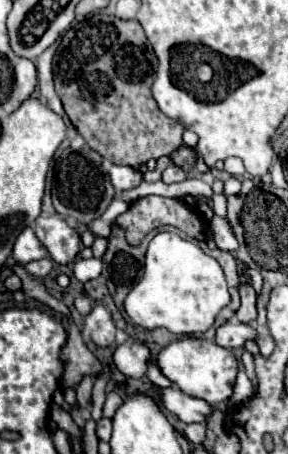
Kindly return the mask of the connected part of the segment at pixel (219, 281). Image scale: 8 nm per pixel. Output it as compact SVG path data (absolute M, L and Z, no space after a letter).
M157 233L151 239L143 268L145 275L125 299L127 315L143 329L165 327L181 335L205 333L213 325L217 313L229 305L229 291L221 265L195 243L175 233Z

